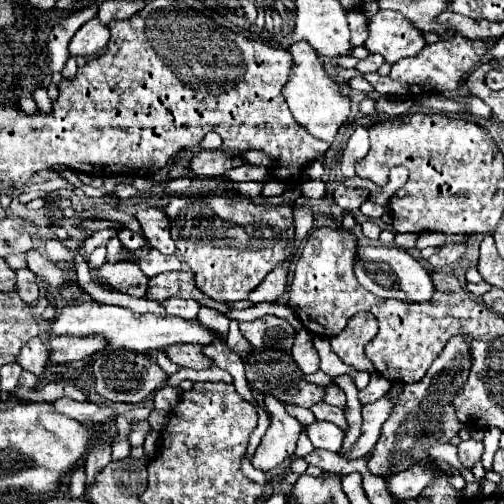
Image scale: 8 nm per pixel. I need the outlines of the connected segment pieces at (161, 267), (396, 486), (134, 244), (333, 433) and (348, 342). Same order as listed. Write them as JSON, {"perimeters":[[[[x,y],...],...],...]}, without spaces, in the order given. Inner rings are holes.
{"perimeters":[[[[151,250],[151,254],[143,260],[137,262],[137,266],[143,270],[145,276],[157,276],[161,272],[167,272],[167,270],[181,270],[181,260],[171,254],[171,256],[163,256],[161,252],[157,250]]],[[[411,466],[409,470],[393,474],[387,480],[387,488],[397,500],[407,500],[407,498],[415,498],[417,494],[421,494],[421,490],[427,484],[431,484],[435,478],[437,478],[437,472],[433,472],[433,468]]],[[[119,230],[117,232],[117,236],[119,236],[119,240],[121,240],[121,244],[123,244],[123,248],[125,250],[129,250],[129,252],[135,252],[137,248],[141,248],[143,246],[143,236],[139,236],[139,234],[135,234],[135,232],[131,232],[131,230]]],[[[315,420],[313,424],[307,426],[307,434],[309,434],[313,446],[321,448],[321,450],[339,452],[339,446],[343,442],[343,430],[331,422]]],[[[359,312],[349,320],[343,332],[333,336],[331,348],[333,352],[349,366],[365,372],[375,372],[375,366],[371,360],[363,354],[365,344],[378,332],[377,318],[371,312]]]]}

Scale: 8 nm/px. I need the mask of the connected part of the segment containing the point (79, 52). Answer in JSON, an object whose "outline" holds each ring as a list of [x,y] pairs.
{"outline":[[[93,18],[77,30],[77,34],[69,44],[69,54],[83,58],[97,58],[107,42],[109,42],[109,28]]]}

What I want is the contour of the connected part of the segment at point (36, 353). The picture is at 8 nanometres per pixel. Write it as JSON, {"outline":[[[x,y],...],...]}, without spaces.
{"outline":[[[41,338],[29,340],[29,344],[25,344],[21,348],[21,354],[17,358],[17,364],[21,364],[23,370],[29,370],[37,376],[43,372],[47,362],[49,362],[49,350],[47,350],[47,344]]]}

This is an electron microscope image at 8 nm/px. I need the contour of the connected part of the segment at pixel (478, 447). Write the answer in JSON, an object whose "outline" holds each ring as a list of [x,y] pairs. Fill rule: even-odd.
{"outline":[[[473,438],[463,440],[457,448],[459,448],[459,460],[467,470],[471,470],[483,456],[483,442],[481,440],[473,440]]]}

